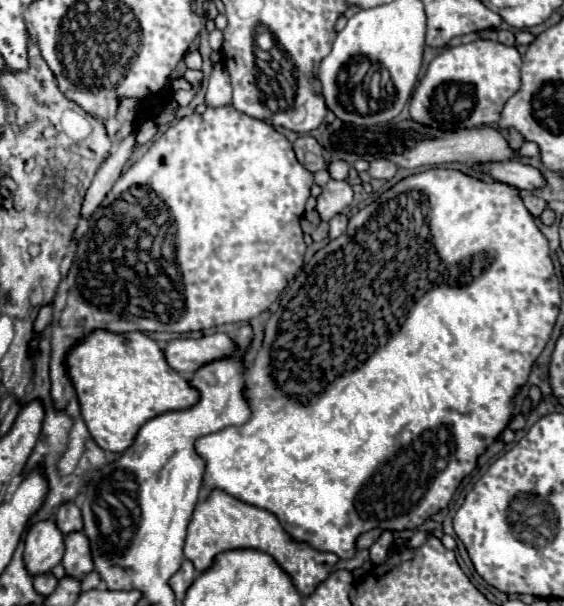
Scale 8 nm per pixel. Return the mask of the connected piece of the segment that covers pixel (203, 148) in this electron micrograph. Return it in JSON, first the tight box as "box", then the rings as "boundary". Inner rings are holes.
{"box":[51,104,313,410],"boundary":[[[231,104],[219,106],[219,108],[207,108],[205,114],[193,114],[185,116],[177,124],[169,126],[165,134],[161,134],[159,140],[153,142],[153,146],[147,150],[147,154],[137,160],[127,172],[121,174],[121,178],[115,182],[111,192],[105,196],[93,218],[89,220],[89,226],[85,234],[79,240],[73,266],[69,274],[65,276],[69,284],[69,296],[63,312],[59,314],[59,320],[53,324],[51,332],[51,400],[55,410],[65,410],[73,398],[73,386],[65,372],[65,352],[81,340],[91,330],[103,328],[111,332],[129,332],[129,330],[141,330],[141,332],[193,332],[193,330],[207,330],[219,324],[227,322],[247,322],[261,312],[265,312],[285,290],[285,286],[295,278],[297,270],[303,266],[305,256],[305,242],[303,232],[299,226],[299,220],[305,210],[305,202],[309,198],[309,190],[313,186],[313,174],[297,162],[293,154],[291,142],[279,134],[271,124],[265,124],[263,120],[253,120],[251,116],[245,116],[243,112],[237,112]],[[127,322],[139,326],[139,328],[127,328]]]}

